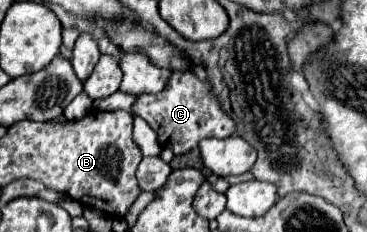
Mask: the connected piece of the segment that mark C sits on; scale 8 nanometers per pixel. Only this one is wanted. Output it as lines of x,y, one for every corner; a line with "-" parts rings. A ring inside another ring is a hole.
173,72
163,92
137,96
133,112
145,118
157,132
159,144
169,146
175,154
189,152
203,138
227,138
235,132
235,122
221,110
217,98
209,94
209,84
193,72

